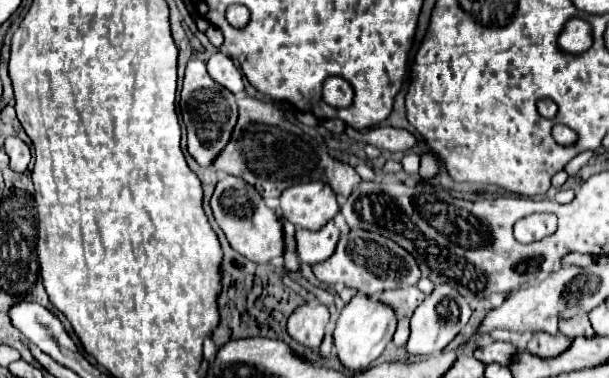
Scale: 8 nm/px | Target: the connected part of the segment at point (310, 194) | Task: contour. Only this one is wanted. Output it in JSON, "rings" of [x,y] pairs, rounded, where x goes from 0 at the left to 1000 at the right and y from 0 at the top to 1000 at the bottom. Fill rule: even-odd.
{"rings":[[[534,481],[484,487],[461,513],[461,566],[491,603],[527,608],[553,561],[550,508]]]}

